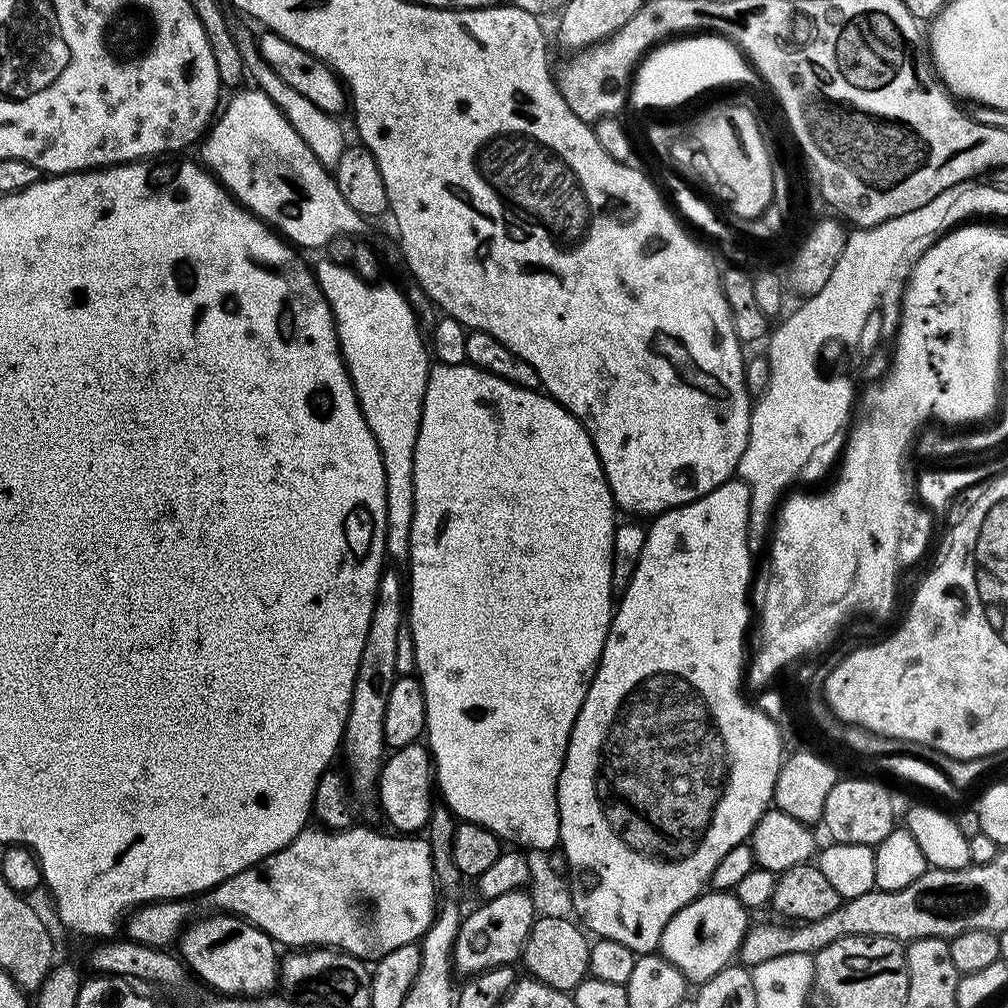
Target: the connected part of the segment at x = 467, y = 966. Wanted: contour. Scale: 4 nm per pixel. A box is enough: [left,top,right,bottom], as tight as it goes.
[452,890,537,974]

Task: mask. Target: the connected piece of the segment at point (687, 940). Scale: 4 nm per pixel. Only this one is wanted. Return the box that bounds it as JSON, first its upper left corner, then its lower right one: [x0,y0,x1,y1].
[658,890,750,986]

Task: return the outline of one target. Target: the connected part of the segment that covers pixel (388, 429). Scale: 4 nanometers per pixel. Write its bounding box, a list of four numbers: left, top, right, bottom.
[318,259,430,561]

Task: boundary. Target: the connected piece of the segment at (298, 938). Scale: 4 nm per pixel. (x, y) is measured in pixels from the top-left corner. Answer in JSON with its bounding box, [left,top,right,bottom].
[203,826,438,962]

